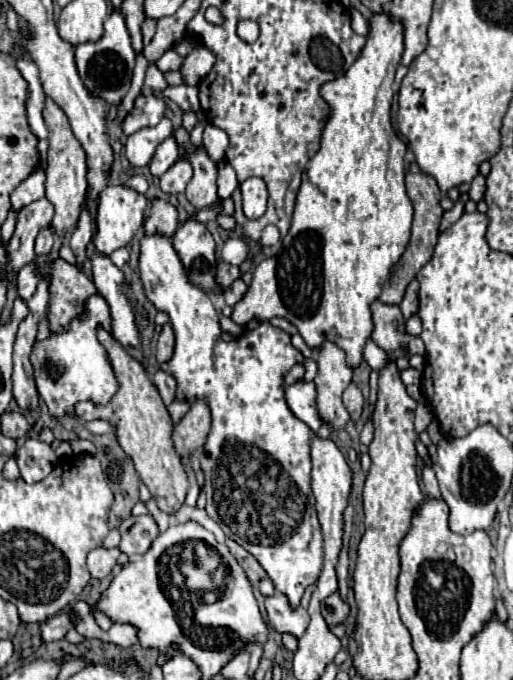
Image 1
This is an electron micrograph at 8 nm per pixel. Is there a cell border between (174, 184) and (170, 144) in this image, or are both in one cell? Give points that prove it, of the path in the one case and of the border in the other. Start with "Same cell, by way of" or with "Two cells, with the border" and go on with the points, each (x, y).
Two cells, with the border (160, 178), (172, 166), (174, 166), (174, 164), (176, 164), (177, 159), (179, 159), (181, 155)

